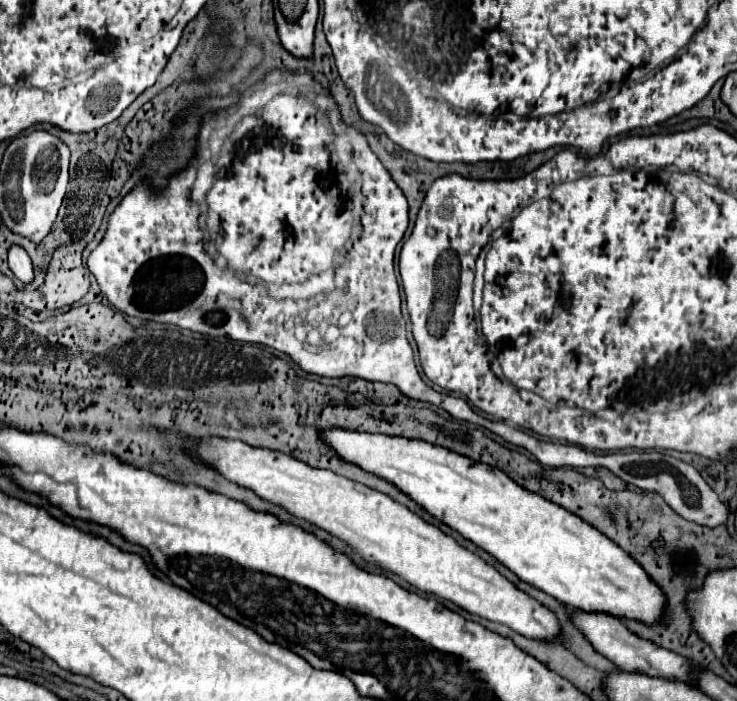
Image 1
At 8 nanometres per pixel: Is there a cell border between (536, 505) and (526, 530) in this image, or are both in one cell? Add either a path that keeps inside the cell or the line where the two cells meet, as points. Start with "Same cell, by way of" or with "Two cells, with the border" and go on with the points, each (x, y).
Same cell, by way of (538, 519)

